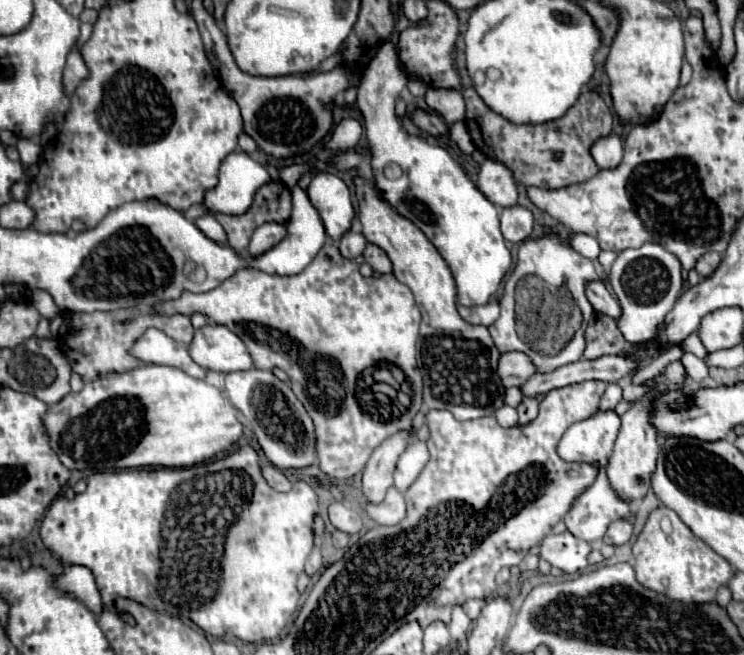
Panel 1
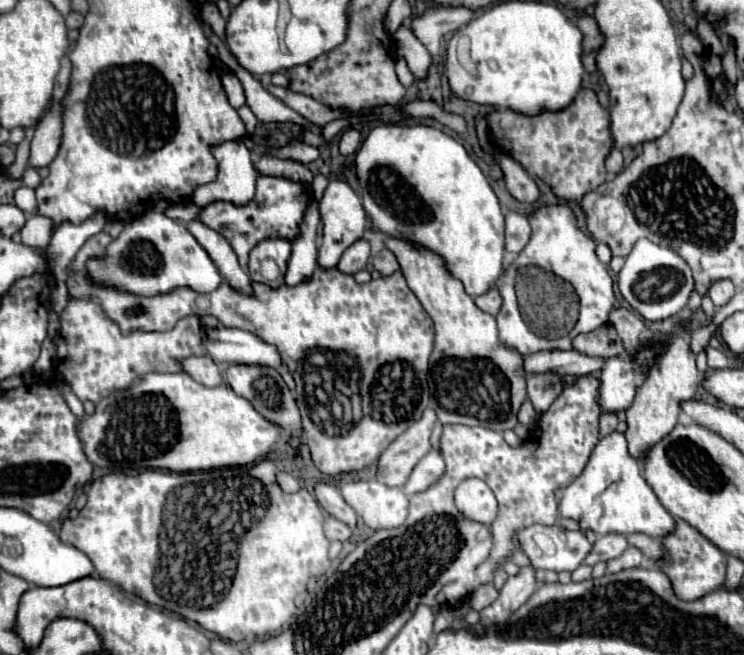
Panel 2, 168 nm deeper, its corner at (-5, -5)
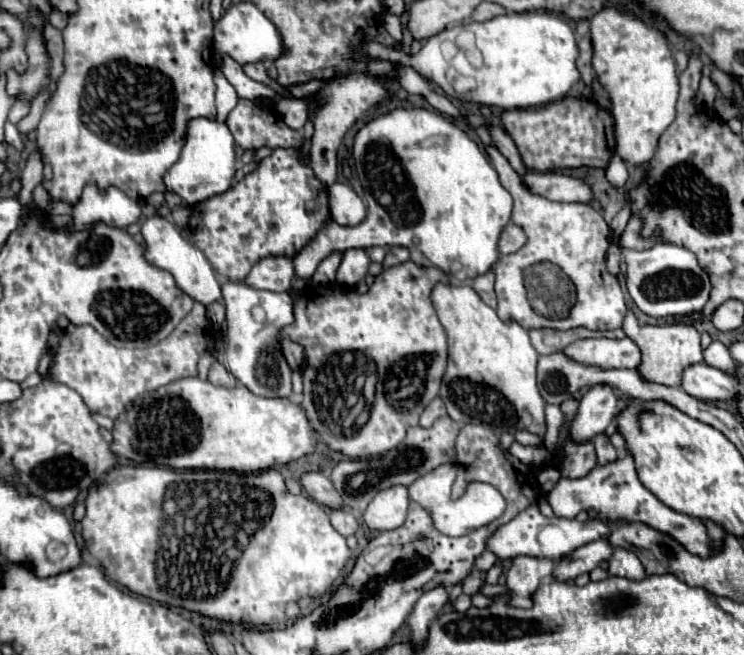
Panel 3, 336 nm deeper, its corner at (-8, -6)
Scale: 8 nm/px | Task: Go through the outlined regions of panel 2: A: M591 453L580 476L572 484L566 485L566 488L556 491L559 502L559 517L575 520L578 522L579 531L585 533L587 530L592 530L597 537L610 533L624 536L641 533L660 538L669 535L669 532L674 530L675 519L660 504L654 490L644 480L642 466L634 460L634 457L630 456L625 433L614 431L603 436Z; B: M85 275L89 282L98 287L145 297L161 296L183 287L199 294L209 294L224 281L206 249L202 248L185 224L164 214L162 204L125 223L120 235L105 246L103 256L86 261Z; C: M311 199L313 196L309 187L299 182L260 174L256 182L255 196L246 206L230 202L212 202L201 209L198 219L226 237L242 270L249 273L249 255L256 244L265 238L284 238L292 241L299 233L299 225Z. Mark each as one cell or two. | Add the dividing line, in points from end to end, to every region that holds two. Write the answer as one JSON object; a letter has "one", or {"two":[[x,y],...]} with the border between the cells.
{"A":"one","B":"one","C":"one"}

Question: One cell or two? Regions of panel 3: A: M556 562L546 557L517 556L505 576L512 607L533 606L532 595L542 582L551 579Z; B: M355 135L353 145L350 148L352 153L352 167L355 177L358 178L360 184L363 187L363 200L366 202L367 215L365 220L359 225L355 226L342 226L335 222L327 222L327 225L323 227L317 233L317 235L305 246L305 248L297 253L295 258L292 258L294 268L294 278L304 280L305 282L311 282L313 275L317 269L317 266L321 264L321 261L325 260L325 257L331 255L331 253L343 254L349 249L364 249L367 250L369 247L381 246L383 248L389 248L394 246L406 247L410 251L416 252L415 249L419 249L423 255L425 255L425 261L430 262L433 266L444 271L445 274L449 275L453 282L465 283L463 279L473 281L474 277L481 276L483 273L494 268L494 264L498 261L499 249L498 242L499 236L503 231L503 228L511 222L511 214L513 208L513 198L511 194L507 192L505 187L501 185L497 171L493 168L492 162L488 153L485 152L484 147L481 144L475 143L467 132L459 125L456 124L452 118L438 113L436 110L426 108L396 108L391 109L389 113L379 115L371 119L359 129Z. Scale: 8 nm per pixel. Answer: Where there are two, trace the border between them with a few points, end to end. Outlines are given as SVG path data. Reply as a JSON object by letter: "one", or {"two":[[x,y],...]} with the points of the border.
{"A":"one","B":"one"}

